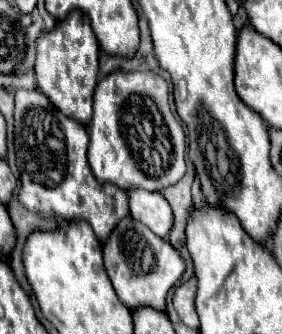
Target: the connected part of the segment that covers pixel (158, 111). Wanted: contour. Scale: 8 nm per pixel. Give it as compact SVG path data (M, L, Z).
M112 72L98 82L94 92L94 116L90 122L88 162L100 184L110 182L122 190L132 186L158 192L176 184L186 172L186 138L168 104L168 84L154 72Z

